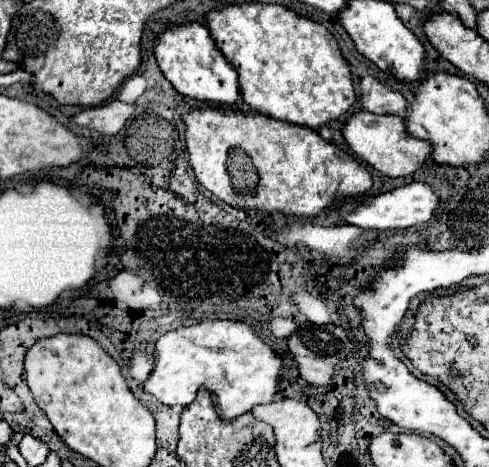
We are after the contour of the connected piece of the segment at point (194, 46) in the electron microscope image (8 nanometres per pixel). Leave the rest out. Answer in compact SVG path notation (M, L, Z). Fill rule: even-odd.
M188 21L176 27L168 27L154 41L154 57L164 77L172 83L172 87L192 99L198 101L218 101L232 105L240 97L238 75L232 65L226 63L222 53L214 47L214 41L208 29L198 21Z

